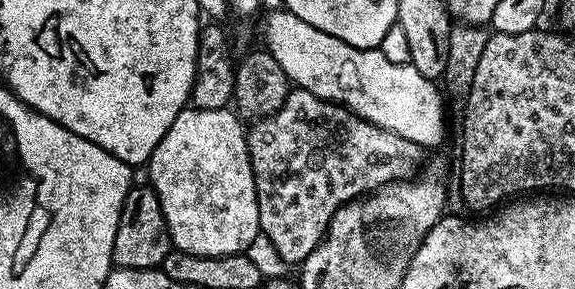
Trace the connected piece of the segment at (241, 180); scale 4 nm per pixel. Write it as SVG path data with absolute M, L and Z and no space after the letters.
M185 108L152 152L149 185L161 200L176 251L197 256L241 254L261 233L247 130L242 124L240 115L231 108Z

